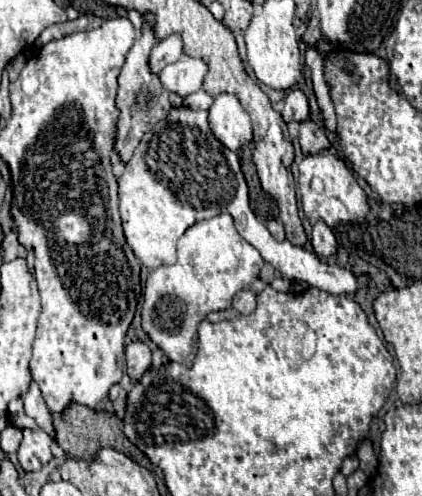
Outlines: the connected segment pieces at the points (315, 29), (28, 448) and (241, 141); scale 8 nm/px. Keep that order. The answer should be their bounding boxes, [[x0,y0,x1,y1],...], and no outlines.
[[301,19,321,47],[17,429,53,471],[209,93,253,151]]

